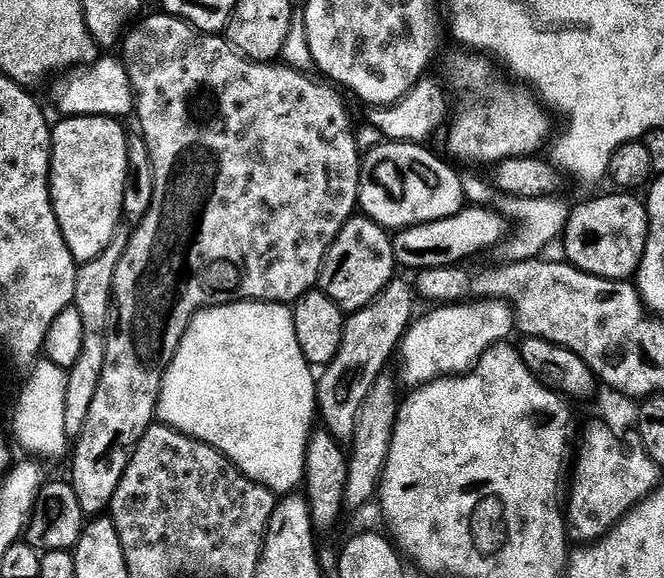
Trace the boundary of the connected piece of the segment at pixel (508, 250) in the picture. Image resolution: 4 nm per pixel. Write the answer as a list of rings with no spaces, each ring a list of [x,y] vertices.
[[[464,170],[460,175],[462,190],[465,201],[475,207],[489,207],[499,213],[511,223],[516,222],[518,228],[516,236],[506,238],[495,248],[491,249],[491,263],[499,266],[502,264],[517,264],[518,262],[530,261],[541,257],[543,252],[555,239],[563,235],[569,222],[569,214],[572,209],[571,202],[560,197],[560,194],[543,196],[542,198],[514,198],[508,194],[502,194],[491,181],[478,176],[476,173]]]

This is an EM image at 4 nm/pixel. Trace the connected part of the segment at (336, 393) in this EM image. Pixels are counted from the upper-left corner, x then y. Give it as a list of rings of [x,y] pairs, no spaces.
[[[394,278],[370,306],[351,313],[344,322],[344,337],[338,354],[319,373],[316,399],[323,423],[337,438],[351,437],[358,422],[358,410],[366,402],[366,394],[384,375],[388,359],[397,355],[404,335],[414,323],[418,292],[401,278]]]

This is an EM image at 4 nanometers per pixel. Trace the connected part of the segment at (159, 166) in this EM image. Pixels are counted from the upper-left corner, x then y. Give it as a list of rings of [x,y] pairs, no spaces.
[[[145,15],[122,41],[122,49],[124,48],[122,63],[128,72],[134,93],[134,116],[142,126],[144,137],[150,146],[156,185],[154,186],[154,202],[148,213],[135,225],[136,233],[130,238],[127,237],[122,262],[118,262],[118,270],[114,274],[112,287],[114,316],[118,324],[120,320],[120,329],[117,332],[115,329],[114,334],[108,337],[102,378],[98,382],[94,402],[90,402],[90,414],[86,418],[84,429],[78,434],[77,440],[80,441],[77,444],[75,441],[74,451],[71,453],[73,456],[70,483],[78,494],[78,502],[82,510],[88,516],[98,516],[109,511],[114,494],[118,490],[118,482],[122,482],[122,474],[126,474],[126,466],[133,452],[140,445],[140,439],[146,435],[157,419],[156,407],[160,404],[164,374],[172,365],[172,359],[175,358],[178,346],[186,330],[192,325],[196,313],[201,311],[209,301],[213,305],[238,304],[241,300],[291,305],[301,300],[307,292],[313,291],[319,285],[320,272],[324,268],[328,251],[338,238],[344,223],[352,219],[357,211],[360,199],[362,148],[356,145],[356,132],[352,129],[352,120],[348,117],[347,106],[344,105],[343,91],[337,90],[328,82],[319,84],[318,81],[308,77],[307,71],[289,68],[280,62],[249,60],[247,56],[236,51],[223,35],[200,32],[187,20],[181,20],[179,16],[159,15],[148,17]]]

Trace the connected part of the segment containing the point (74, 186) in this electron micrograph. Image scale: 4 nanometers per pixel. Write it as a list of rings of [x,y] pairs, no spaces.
[[[73,116],[64,118],[59,121],[60,125],[52,128],[52,205],[54,206],[54,214],[58,218],[58,226],[64,235],[66,246],[70,250],[70,254],[76,259],[77,265],[90,262],[94,258],[98,258],[106,250],[106,246],[111,240],[117,239],[118,232],[116,227],[119,226],[120,220],[124,216],[124,191],[126,190],[126,178],[128,177],[128,134],[119,119],[111,116]]]

